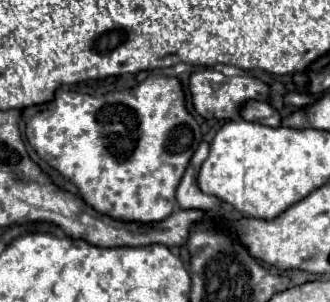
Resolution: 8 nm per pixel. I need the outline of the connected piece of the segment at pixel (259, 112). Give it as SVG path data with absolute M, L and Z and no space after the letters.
M247 101L241 105L241 119L251 121L251 123L261 123L269 127L277 127L281 123L279 113L263 101Z

